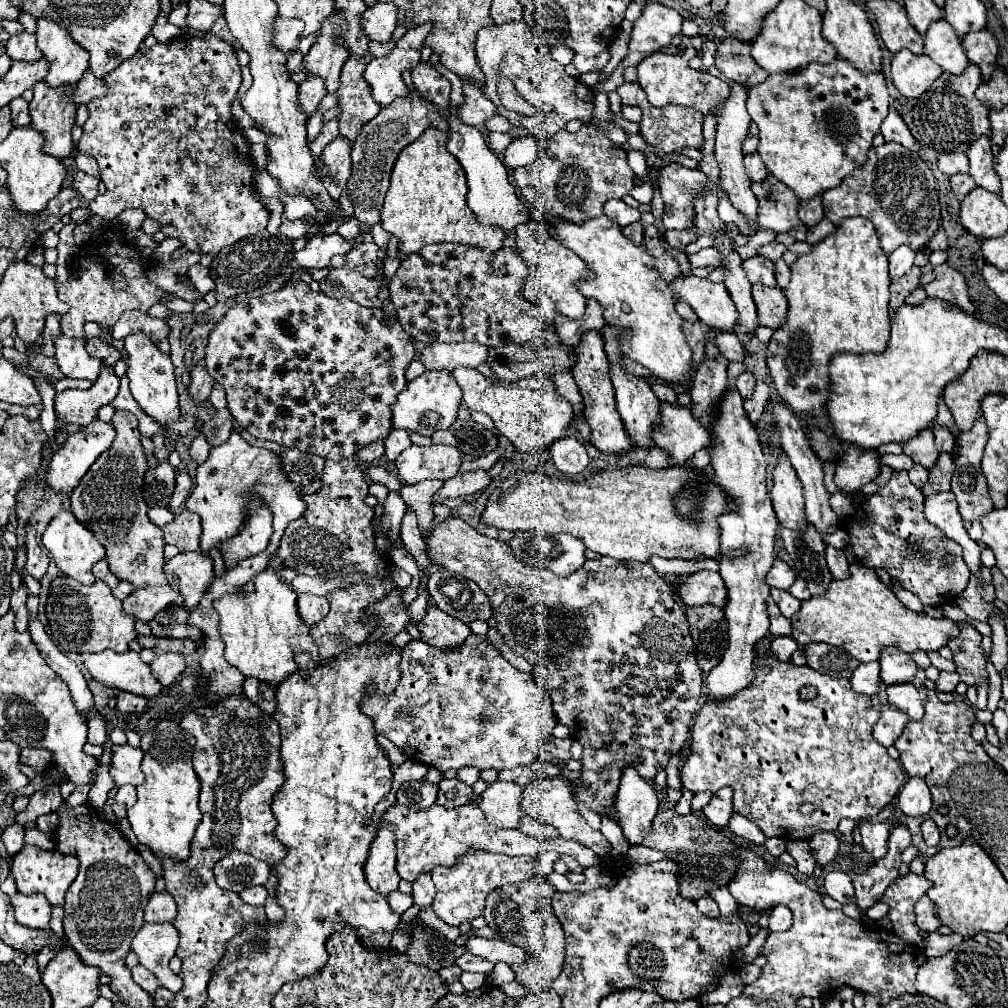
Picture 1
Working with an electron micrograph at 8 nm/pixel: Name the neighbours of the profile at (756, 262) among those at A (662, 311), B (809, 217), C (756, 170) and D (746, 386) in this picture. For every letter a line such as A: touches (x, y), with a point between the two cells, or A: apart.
A: apart
B: apart
C: apart
D: apart

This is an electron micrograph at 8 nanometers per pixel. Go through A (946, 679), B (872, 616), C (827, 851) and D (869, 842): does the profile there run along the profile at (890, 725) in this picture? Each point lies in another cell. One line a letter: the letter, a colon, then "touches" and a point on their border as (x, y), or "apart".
A: apart
B: apart
C: apart
D: apart

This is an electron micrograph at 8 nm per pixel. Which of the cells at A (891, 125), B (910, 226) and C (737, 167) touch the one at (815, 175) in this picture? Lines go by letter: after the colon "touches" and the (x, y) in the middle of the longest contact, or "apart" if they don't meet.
A: touches (883, 120)
B: touches (849, 173)
C: touches (746, 105)

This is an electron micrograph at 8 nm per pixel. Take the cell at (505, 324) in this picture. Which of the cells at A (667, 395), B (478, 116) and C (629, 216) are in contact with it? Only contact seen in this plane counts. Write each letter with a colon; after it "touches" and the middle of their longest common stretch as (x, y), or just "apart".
A: apart
B: apart
C: apart

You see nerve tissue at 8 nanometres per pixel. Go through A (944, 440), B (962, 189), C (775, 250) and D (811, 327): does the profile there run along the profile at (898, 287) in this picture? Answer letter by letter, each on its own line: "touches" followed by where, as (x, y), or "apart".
A: apart
B: apart
C: apart
D: touches (889, 292)

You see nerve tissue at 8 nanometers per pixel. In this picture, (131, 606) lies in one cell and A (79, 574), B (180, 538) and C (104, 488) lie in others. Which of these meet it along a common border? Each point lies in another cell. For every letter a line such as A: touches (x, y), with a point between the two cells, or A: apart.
A: apart
B: apart
C: touches (151, 585)

